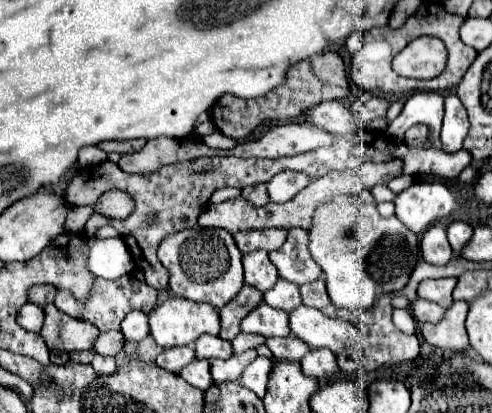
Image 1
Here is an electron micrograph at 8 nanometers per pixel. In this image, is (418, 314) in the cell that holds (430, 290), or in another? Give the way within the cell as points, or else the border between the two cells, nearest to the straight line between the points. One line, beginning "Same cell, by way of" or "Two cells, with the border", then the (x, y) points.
Two cells, with the border (418, 297), (424, 298), (425, 300), (430, 300), (431, 302), (436, 302), (437, 304), (440, 304), (443, 308), (446, 309)

